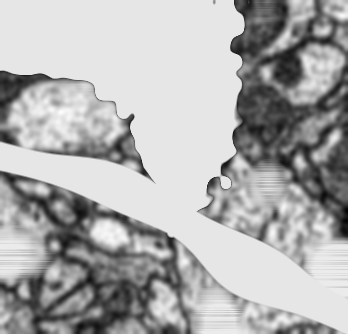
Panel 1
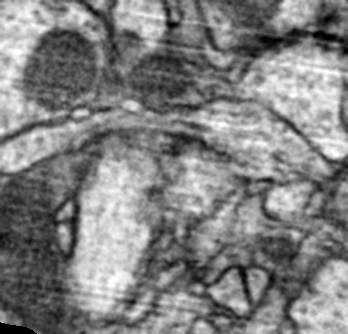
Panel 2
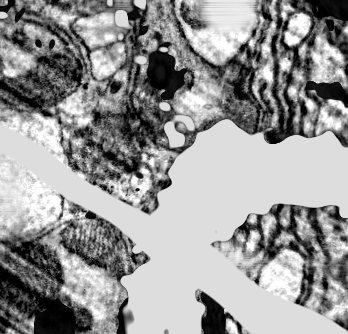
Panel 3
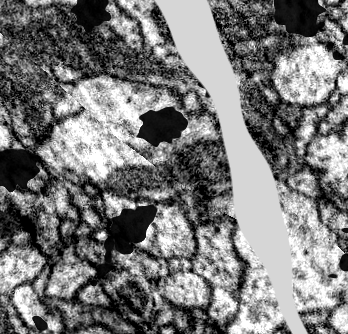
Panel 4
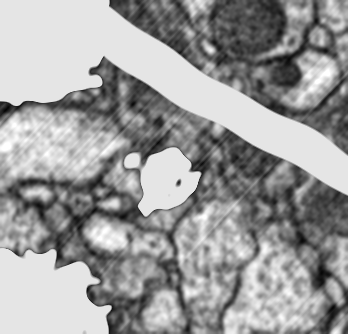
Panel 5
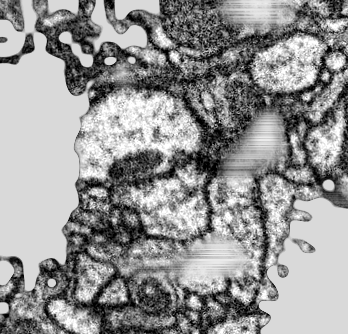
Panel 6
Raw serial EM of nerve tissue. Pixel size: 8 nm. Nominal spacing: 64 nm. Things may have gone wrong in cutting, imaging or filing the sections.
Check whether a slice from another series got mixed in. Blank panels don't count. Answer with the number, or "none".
3

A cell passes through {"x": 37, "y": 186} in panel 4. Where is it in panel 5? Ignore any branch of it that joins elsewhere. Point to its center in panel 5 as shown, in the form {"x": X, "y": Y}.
{"x": 43, "y": 195}

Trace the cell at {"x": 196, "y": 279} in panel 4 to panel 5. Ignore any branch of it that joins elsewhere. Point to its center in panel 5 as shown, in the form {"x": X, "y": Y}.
{"x": 162, "y": 313}

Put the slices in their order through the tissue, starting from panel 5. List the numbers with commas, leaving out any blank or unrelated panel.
5, 1, 2, 6, 4

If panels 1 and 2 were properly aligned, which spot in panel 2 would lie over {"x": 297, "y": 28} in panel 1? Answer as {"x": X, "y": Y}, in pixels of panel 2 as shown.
{"x": 91, "y": 23}

